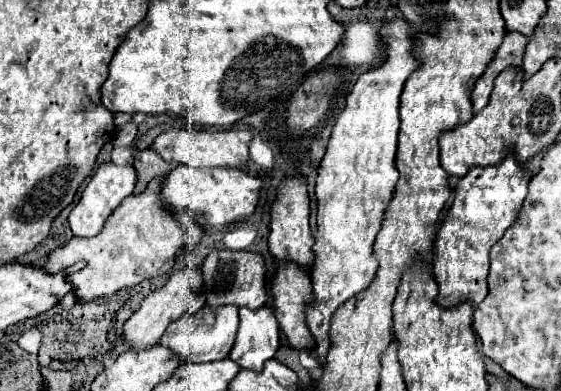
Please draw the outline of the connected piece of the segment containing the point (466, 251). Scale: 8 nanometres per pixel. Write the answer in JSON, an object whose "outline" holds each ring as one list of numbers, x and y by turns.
{"outline":[[508,155,494,167,472,167,468,175,460,179,454,203,448,209,436,237,432,271,440,289,436,297,440,307,456,307,462,301,470,301,476,307,486,297,490,247,518,219,522,201,528,193,528,183,530,173,516,163,514,155]]}

